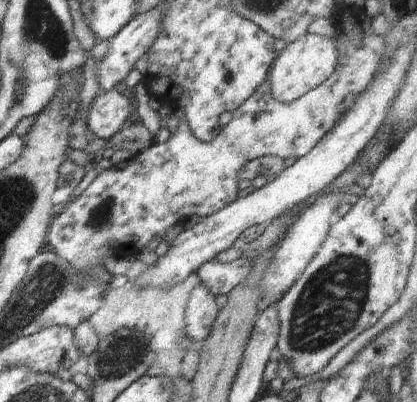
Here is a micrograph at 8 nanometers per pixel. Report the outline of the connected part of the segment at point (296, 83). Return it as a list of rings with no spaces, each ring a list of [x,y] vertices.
[[[306,32],[293,42],[286,43],[286,48],[276,54],[268,73],[271,94],[281,102],[298,99],[324,83],[334,73],[338,62],[339,51],[333,38]]]

